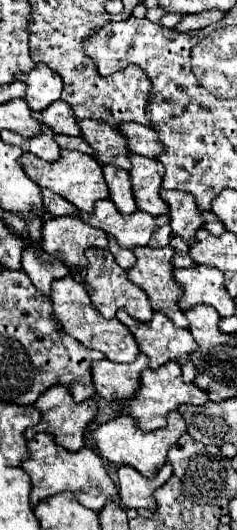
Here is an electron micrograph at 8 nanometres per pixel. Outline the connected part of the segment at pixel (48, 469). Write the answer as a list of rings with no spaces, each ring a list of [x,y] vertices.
[[[47,433],[35,435],[27,447],[29,447],[29,457],[19,467],[23,467],[23,471],[31,477],[31,497],[29,499],[31,499],[33,507],[39,501],[43,501],[51,495],[57,495],[61,491],[71,491],[83,507],[93,509],[93,511],[101,511],[101,507],[107,501],[119,501],[117,489],[115,489],[113,481],[107,479],[103,461],[95,451],[91,451],[87,447],[83,447],[79,451],[67,451],[67,449],[55,445],[53,437]]]

